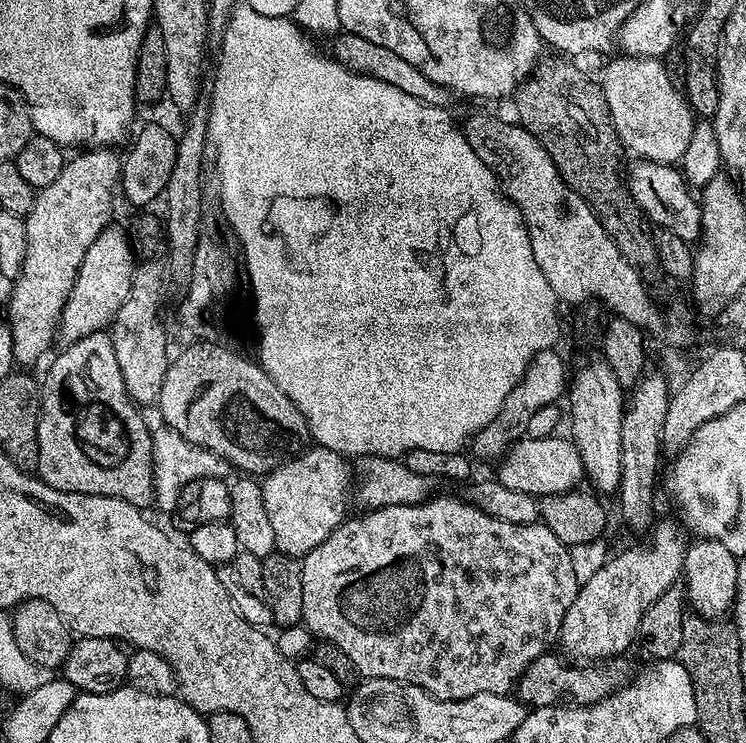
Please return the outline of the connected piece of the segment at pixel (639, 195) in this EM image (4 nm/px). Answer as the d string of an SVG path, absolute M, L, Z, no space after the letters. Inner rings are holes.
M639 158L631 161L633 164L626 168L626 183L630 194L634 198L634 202L644 213L645 217L657 229L669 232L670 234L678 234L678 238L689 242L696 242L700 239L700 202L694 195L693 189L684 178L683 171L679 167L670 164L659 164L658 162L650 162Z

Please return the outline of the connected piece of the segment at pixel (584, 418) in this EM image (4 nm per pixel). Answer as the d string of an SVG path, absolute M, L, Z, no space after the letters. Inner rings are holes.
M596 358L596 360L592 360L589 364L584 364L580 369L577 370L576 373L571 373L570 383L566 388L566 401L568 400L568 416L572 419L572 433L570 433L570 439L573 444L575 444L576 449L578 450L578 454L582 458L582 466L584 467L584 474L587 480L587 483L592 483L591 487L595 489L597 493L605 494L604 492L612 492L615 493L620 486L620 471L622 470L622 418L624 417L624 406L626 403L626 392L622 385L618 382L618 378L614 374L614 370L610 370L610 366L605 362L602 358Z

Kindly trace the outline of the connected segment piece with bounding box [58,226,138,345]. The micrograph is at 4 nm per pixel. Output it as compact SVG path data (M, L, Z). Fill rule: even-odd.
M116 227L104 228L102 234L94 238L90 250L86 250L86 258L82 258L82 266L74 278L70 298L66 298L66 306L60 315L58 336L61 341L64 339L65 345L78 342L95 332L105 331L130 294L130 282L138 260L125 229Z

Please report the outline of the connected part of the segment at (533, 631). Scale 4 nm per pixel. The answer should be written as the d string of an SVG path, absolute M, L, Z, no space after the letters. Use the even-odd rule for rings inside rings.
M433 495L420 504L402 504L373 508L353 518L345 519L314 550L310 550L300 560L302 570L302 614L303 623L308 631L321 641L338 646L342 654L352 663L361 677L390 678L398 682L406 682L426 690L438 700L461 700L474 698L474 694L509 695L517 687L522 673L534 658L545 655L548 639L553 639L562 626L562 618L566 618L566 610L570 610L570 602L574 602L578 581L574 578L574 566L570 566L570 554L566 545L542 522L535 524L511 524L498 518L490 518L482 510L469 504L467 499L456 496Z

